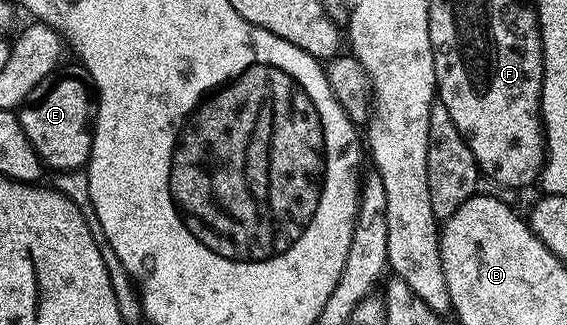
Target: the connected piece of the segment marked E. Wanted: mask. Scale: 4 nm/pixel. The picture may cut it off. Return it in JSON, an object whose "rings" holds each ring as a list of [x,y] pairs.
{"rings":[[[78,70],[62,71],[45,76],[17,111],[25,137],[44,164],[56,172],[86,168],[93,130],[93,87],[88,76]]]}

